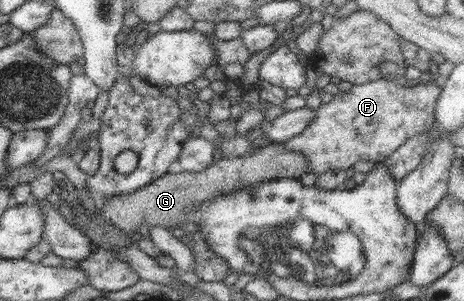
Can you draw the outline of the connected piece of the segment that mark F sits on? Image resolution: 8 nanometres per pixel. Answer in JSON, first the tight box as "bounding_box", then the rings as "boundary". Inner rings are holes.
{"bounding_box":[285,77,441,175],"boundary":[[[383,77],[361,85],[352,84],[346,92],[339,91],[330,103],[322,103],[314,111],[314,117],[301,135],[285,142],[287,151],[299,151],[305,155],[309,169],[315,175],[329,170],[348,170],[357,161],[384,162],[390,153],[405,144],[411,137],[431,128],[436,121],[436,106],[441,93],[441,86],[432,79],[427,84],[407,86],[398,84],[393,78]]]}

